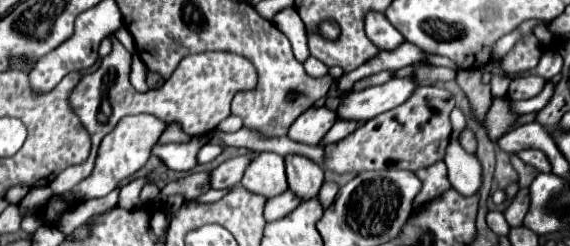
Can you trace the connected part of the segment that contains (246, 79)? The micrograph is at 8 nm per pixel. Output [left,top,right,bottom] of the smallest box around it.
[49,35,257,194]

